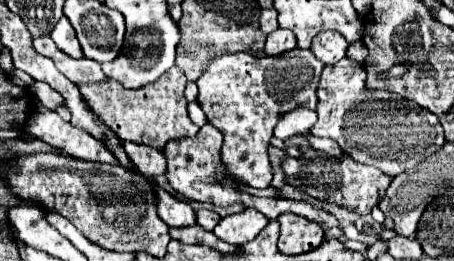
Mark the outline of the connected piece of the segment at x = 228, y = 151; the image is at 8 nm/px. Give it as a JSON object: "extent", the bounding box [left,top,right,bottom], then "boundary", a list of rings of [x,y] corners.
{"extent":[197,52,281,188],"boundary":[[[237,52],[227,56],[223,54],[217,58],[211,58],[201,78],[197,80],[197,86],[199,86],[197,102],[207,114],[207,120],[213,126],[217,126],[225,136],[221,158],[227,166],[227,172],[251,188],[267,188],[273,180],[267,150],[269,150],[269,140],[273,136],[273,128],[277,120],[281,118],[281,112],[269,106],[263,108],[261,102],[257,102],[255,92],[249,90],[251,86],[247,84],[245,78],[249,78],[249,72],[253,72],[255,58],[257,56],[247,52]]]}

